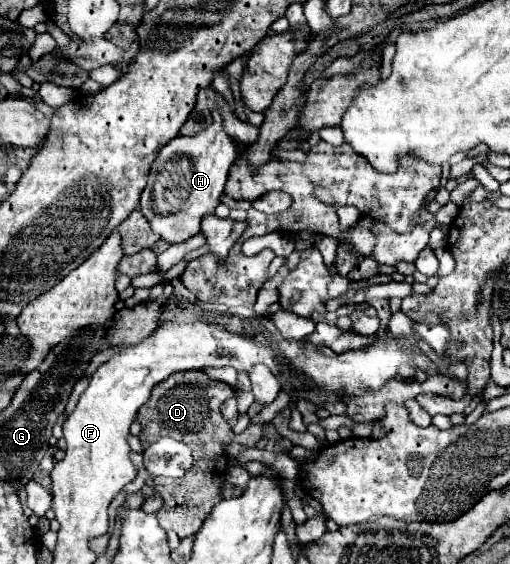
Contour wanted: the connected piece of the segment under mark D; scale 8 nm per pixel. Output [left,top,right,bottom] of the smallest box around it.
[138,371,234,539]

